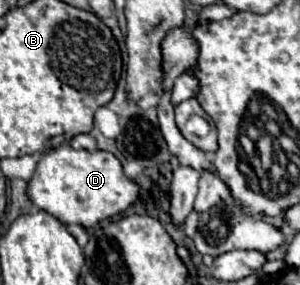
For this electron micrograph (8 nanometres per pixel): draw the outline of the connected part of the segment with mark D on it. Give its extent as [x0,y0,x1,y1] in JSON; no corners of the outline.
[26,144,140,228]

